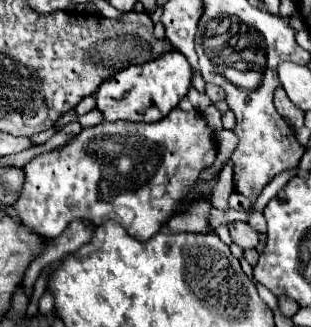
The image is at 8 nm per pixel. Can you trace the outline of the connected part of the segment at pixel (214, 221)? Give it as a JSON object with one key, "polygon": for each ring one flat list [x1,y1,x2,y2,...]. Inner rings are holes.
{"polygon":[[211,207,211,211,209,211,211,215,209,215,209,227,211,227,211,231,215,231,219,225,225,225,225,223,233,223,233,221,247,221,247,211,233,211,233,209,229,209,229,211,219,211,219,209,215,209,215,207]]}

